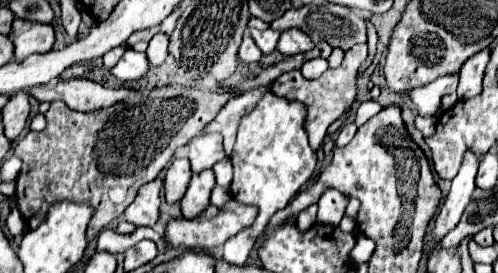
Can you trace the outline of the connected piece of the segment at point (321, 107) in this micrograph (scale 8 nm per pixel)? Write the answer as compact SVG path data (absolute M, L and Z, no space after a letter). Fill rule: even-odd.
M355 46L355 50L349 50L341 62L339 68L333 68L333 70L325 70L325 74L321 74L321 78L317 80L305 80L301 78L301 72L299 70L293 70L293 72L287 72L287 74L281 74L273 84L271 84L271 92L275 96L281 96L281 98L289 98L289 100L297 100L301 102L305 108L307 108L307 118L305 118L305 130L309 134L309 144L313 150L317 150L327 134L327 128L341 118L343 110L347 106L353 104L355 100L355 76L357 76L357 70L361 66L361 62L367 58L367 46Z

